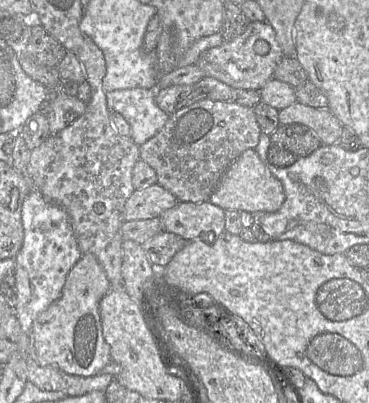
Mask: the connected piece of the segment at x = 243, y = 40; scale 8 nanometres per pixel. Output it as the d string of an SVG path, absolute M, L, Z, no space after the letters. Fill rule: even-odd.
M267 21L250 22L241 35L205 51L196 64L203 70L205 76L213 77L234 89L260 90L267 81L273 78L274 71L283 57L274 28ZM258 40L269 43L268 54L255 53L254 45Z

